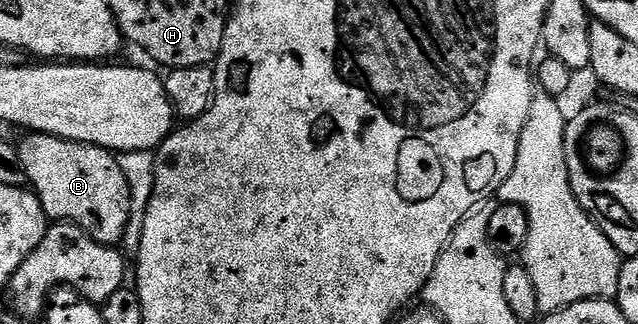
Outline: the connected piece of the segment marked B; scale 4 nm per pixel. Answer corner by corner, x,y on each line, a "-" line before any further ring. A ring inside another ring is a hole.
38,133
24,136
17,143
19,164
27,175
30,190
41,201
41,209
48,220
75,223
98,243
122,244
131,216
131,198
118,158
92,143
78,143

